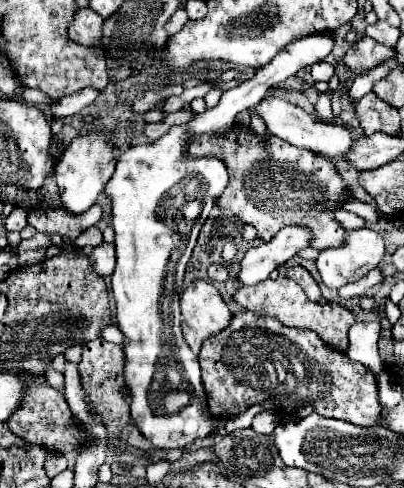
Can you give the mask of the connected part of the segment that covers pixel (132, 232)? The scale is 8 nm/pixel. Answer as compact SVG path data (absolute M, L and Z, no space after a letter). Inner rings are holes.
M331 34L305 36L305 40L287 44L271 64L259 68L251 80L225 90L215 108L197 114L187 124L169 128L167 134L153 144L131 146L117 156L115 172L103 190L111 208L117 250L111 288L117 302L117 324L125 334L125 380L131 390L131 418L155 448L185 448L193 440L209 436L219 422L209 414L205 404L199 360L181 334L179 294L197 234L215 206L215 198L225 190L229 176L225 164L217 158L189 160L183 156L185 140L197 132L225 132L225 128L233 126L235 116L259 104L271 86L285 82L301 68L323 62L333 50L333 44ZM193 200L201 204L201 212L195 220L187 220L183 218L183 208ZM169 348L185 348L185 366L177 368L181 376L175 378L175 382L169 380L171 368L161 364L161 360L171 354Z

